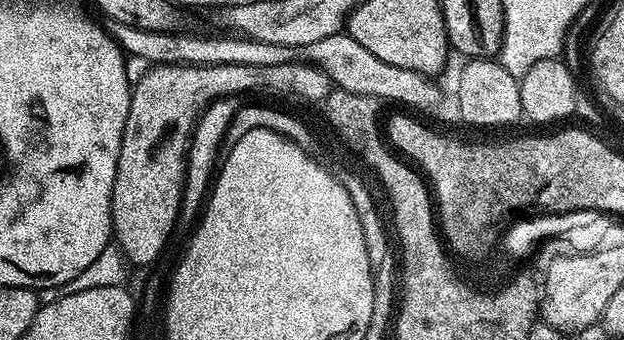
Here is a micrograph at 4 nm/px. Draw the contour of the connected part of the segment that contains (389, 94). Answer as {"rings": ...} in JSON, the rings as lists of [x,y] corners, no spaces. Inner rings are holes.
{"rings":[[[114,25],[112,29],[112,36],[114,42],[122,49],[123,54],[129,55],[131,58],[139,57],[140,60],[146,61],[150,65],[243,65],[244,67],[268,67],[269,65],[275,65],[276,63],[288,63],[289,61],[296,61],[301,58],[301,60],[318,66],[318,68],[323,69],[330,76],[331,82],[337,88],[343,89],[344,91],[352,91],[356,95],[368,95],[369,97],[377,97],[379,102],[386,103],[386,101],[395,101],[395,106],[405,107],[410,111],[418,111],[414,109],[430,109],[433,105],[438,105],[442,101],[442,93],[433,85],[431,78],[424,73],[417,73],[416,71],[408,71],[406,67],[392,67],[392,63],[384,63],[384,59],[380,59],[376,55],[372,55],[372,51],[367,51],[365,47],[360,47],[360,43],[356,43],[356,39],[352,39],[350,34],[343,31],[337,33],[336,35],[328,35],[328,39],[320,39],[320,43],[308,43],[308,47],[279,47],[276,43],[260,43],[259,41],[253,41],[247,37],[240,37],[237,35],[218,35],[222,37],[196,37],[192,33],[182,33],[183,31],[175,31],[173,33],[157,33],[156,31],[148,31],[147,29],[137,29],[136,27],[124,27],[123,25]]]}

